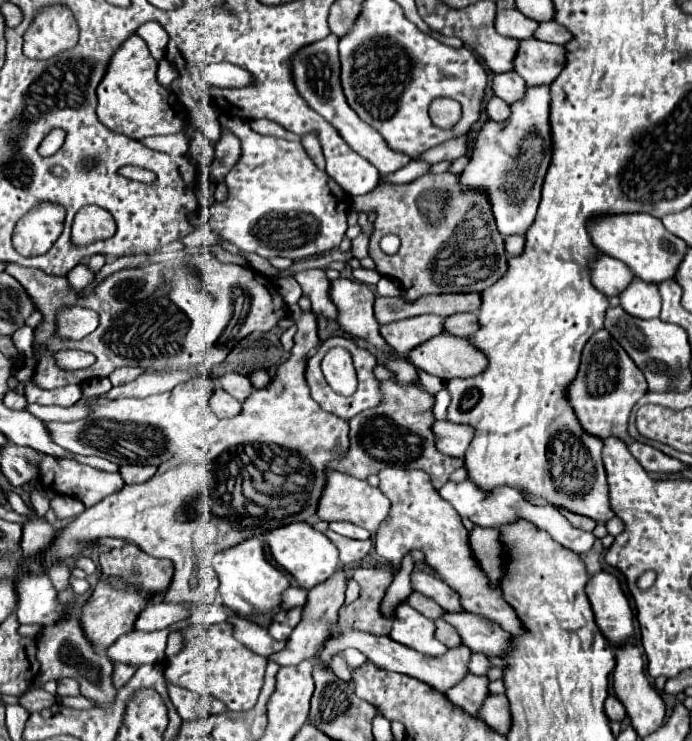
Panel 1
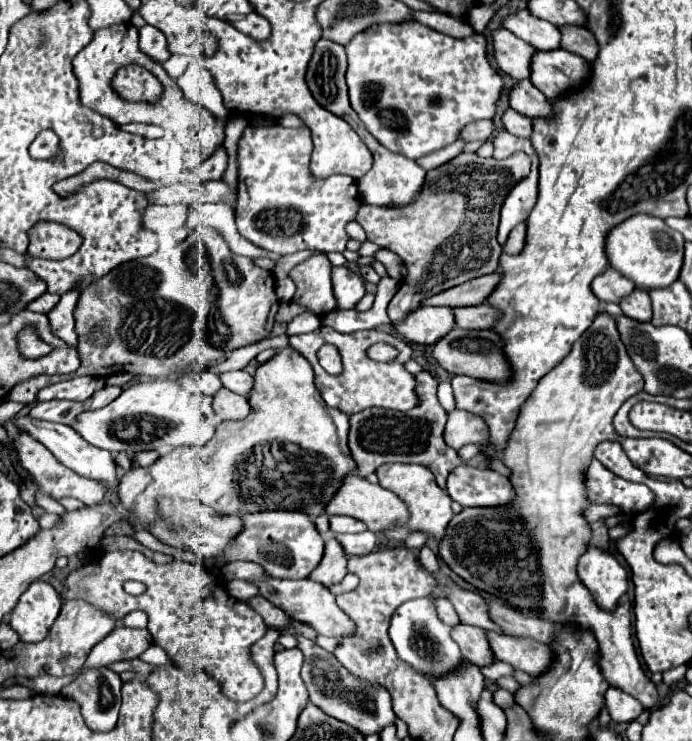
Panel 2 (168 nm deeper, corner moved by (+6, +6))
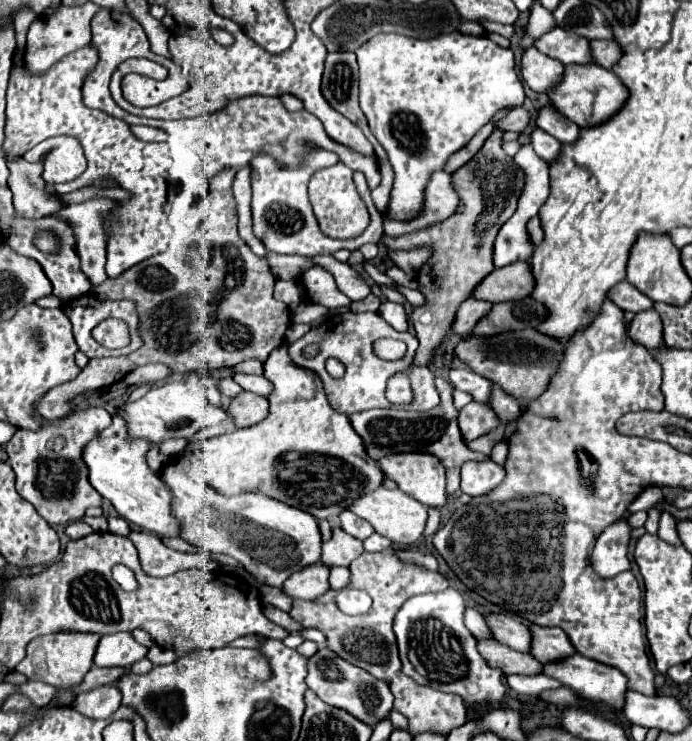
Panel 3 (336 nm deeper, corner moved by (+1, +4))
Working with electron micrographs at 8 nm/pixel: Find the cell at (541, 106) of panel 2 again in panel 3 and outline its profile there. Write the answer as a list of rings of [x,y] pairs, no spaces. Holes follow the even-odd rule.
[[[551,108],[539,110],[535,124],[545,132],[549,132],[551,136],[555,136],[561,144],[573,144],[579,138],[579,126],[575,126],[571,120],[567,120],[563,114]]]

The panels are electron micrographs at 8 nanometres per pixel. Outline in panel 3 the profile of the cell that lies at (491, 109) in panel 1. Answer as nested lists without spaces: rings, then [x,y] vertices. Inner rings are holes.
[[[533,130],[531,134],[531,144],[535,148],[535,152],[545,160],[545,162],[557,162],[561,158],[563,146],[551,138],[551,134],[547,134],[545,130]]]

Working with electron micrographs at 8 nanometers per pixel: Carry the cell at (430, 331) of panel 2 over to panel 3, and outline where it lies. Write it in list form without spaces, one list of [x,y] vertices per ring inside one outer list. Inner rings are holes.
[[[469,298],[469,300],[463,302],[461,308],[457,310],[455,324],[453,324],[453,332],[455,332],[455,334],[461,334],[461,336],[471,334],[471,330],[475,328],[475,324],[477,324],[491,308],[493,308],[493,302]]]

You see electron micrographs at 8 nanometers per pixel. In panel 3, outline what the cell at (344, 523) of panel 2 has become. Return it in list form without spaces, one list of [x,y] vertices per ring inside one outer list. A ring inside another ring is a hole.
[[[343,510],[339,514],[339,520],[341,520],[341,528],[359,540],[367,540],[375,532],[371,528],[371,524],[367,524],[363,518],[355,516],[351,510]]]

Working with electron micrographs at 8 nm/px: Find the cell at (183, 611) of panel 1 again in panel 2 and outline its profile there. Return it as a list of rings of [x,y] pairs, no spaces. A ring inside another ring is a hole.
[[[134,610],[122,618],[122,624],[128,628],[146,628],[146,622],[148,622],[148,616],[142,610]]]

